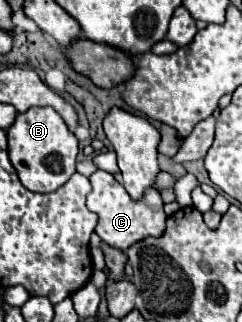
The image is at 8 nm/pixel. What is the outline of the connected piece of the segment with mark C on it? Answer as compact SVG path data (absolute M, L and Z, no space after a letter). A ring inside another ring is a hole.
M108 171L92 173L90 183L92 183L92 191L88 193L88 209L100 217L96 225L96 233L104 243L124 251L126 247L130 247L136 241L142 241L148 235L158 237L164 233L164 227L166 227L164 201L156 189L146 189L146 193L142 195L142 201L134 201L128 197L126 189L114 179L114 175L110 175Z

